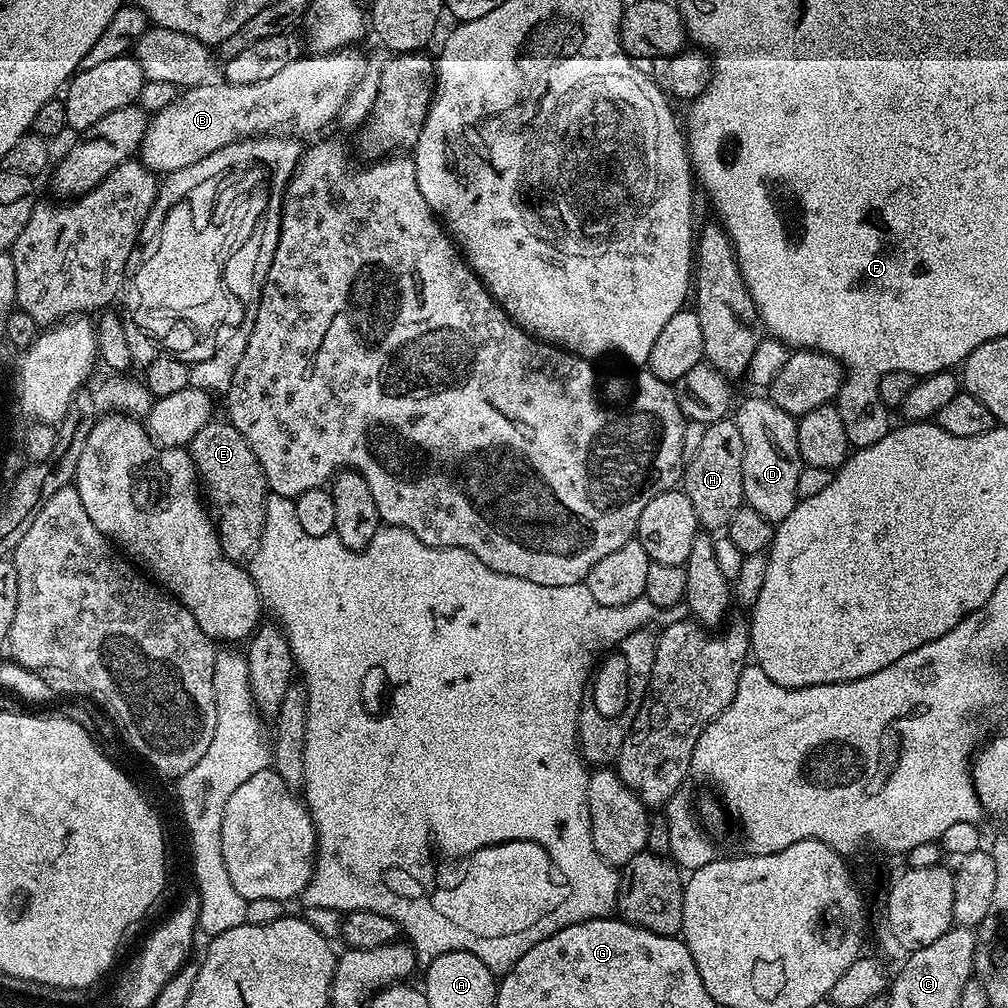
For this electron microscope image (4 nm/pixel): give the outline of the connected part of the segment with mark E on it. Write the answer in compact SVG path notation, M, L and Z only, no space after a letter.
M213 418L194 434L190 451L226 558L247 561L262 536L264 507L270 495L268 479L254 450L250 450L246 438L227 419Z

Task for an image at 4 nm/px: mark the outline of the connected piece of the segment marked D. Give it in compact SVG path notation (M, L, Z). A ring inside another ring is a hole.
M752 394L749 400L739 401L734 412L738 434L742 434L742 486L747 507L758 510L773 526L794 510L798 494L798 474L802 467L798 450L797 417L786 414L764 394Z

